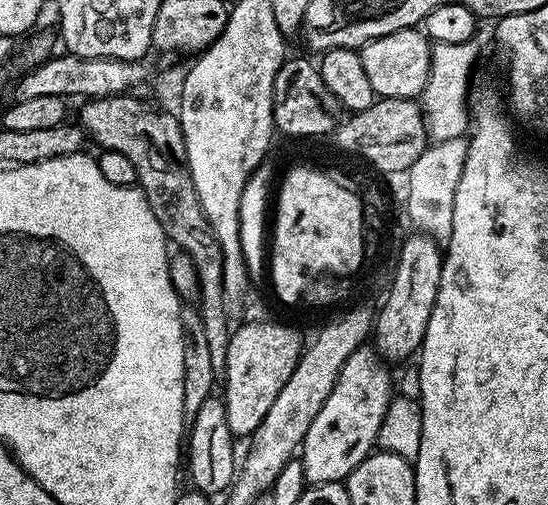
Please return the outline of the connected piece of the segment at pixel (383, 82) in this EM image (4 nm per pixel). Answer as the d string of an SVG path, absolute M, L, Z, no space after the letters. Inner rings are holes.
M413 27L393 30L393 34L385 34L381 38L370 40L358 49L361 66L365 66L369 86L373 86L376 97L406 100L422 97L431 65L431 46L432 41L427 39L426 32Z

